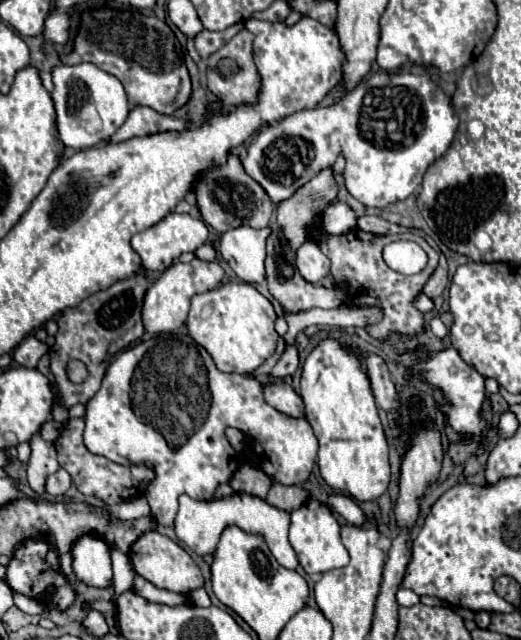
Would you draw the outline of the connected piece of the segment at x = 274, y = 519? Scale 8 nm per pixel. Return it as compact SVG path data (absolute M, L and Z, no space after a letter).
M234 492L232 496L214 498L214 500L194 500L186 494L180 496L180 510L178 510L178 516L174 522L174 530L176 530L176 536L180 538L180 542L184 542L198 556L214 554L220 534L228 526L238 526L244 532L260 534L264 538L264 542L268 542L268 548L274 554L274 558L278 560L278 564L282 564L284 568L292 568L292 570L298 566L296 552L288 540L288 530L290 530L288 512L274 508L266 500L252 496L252 494L244 494L244 492Z

